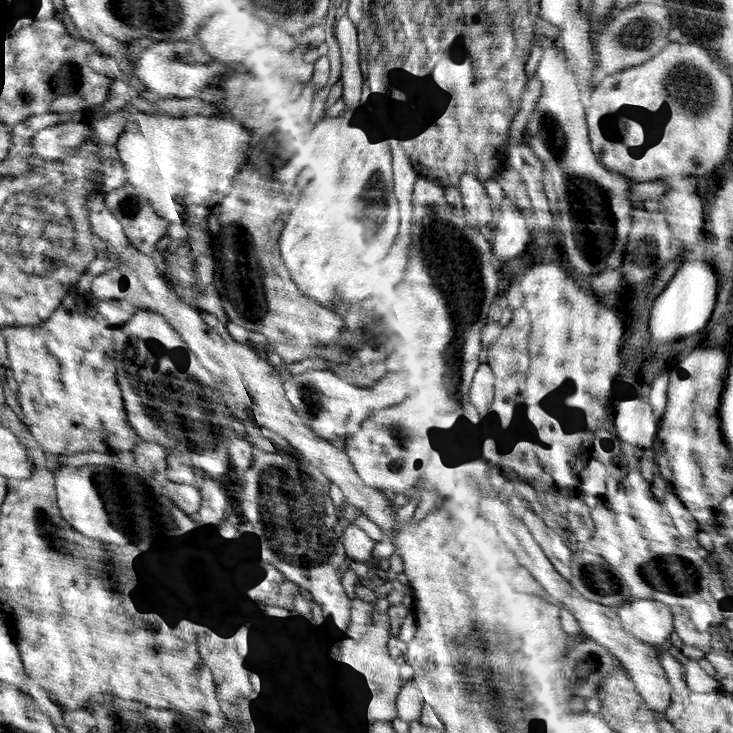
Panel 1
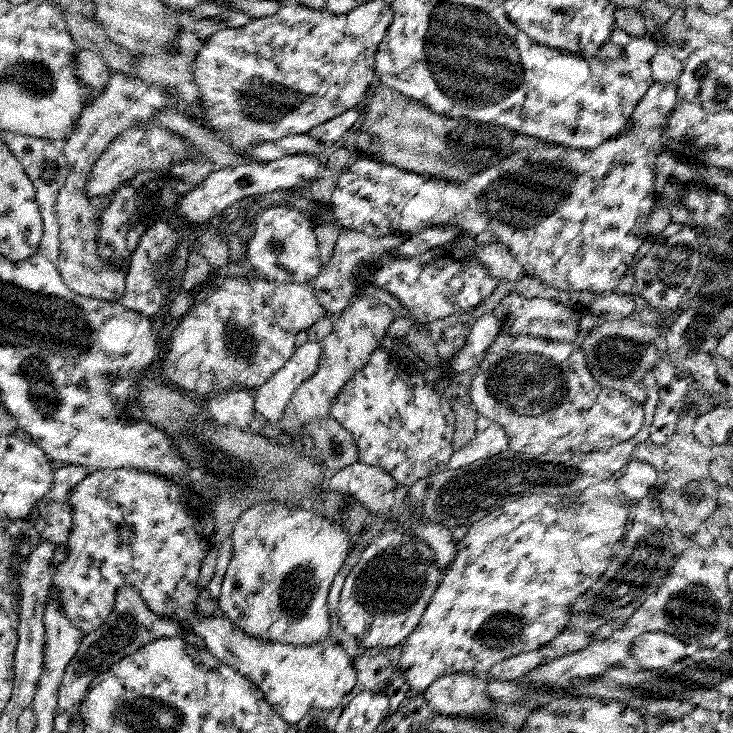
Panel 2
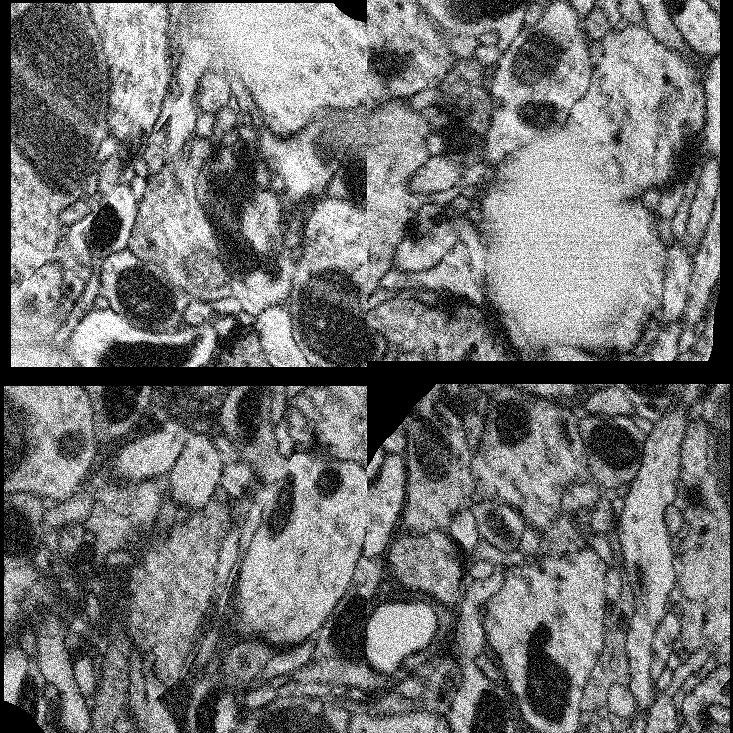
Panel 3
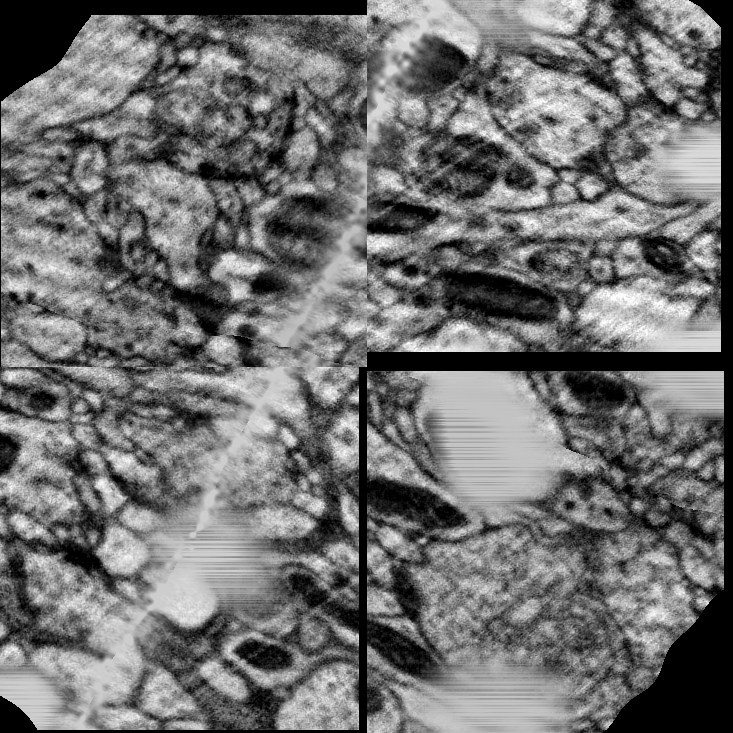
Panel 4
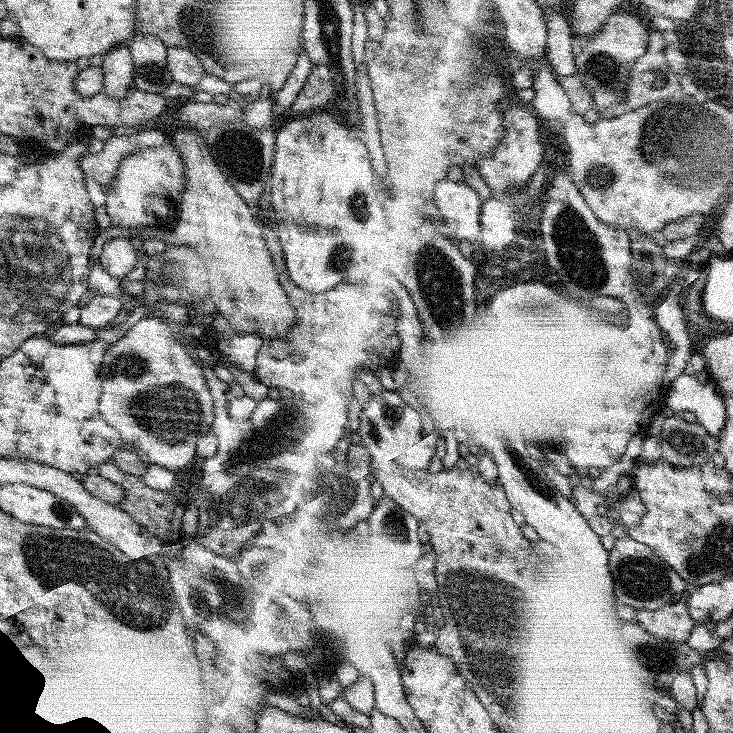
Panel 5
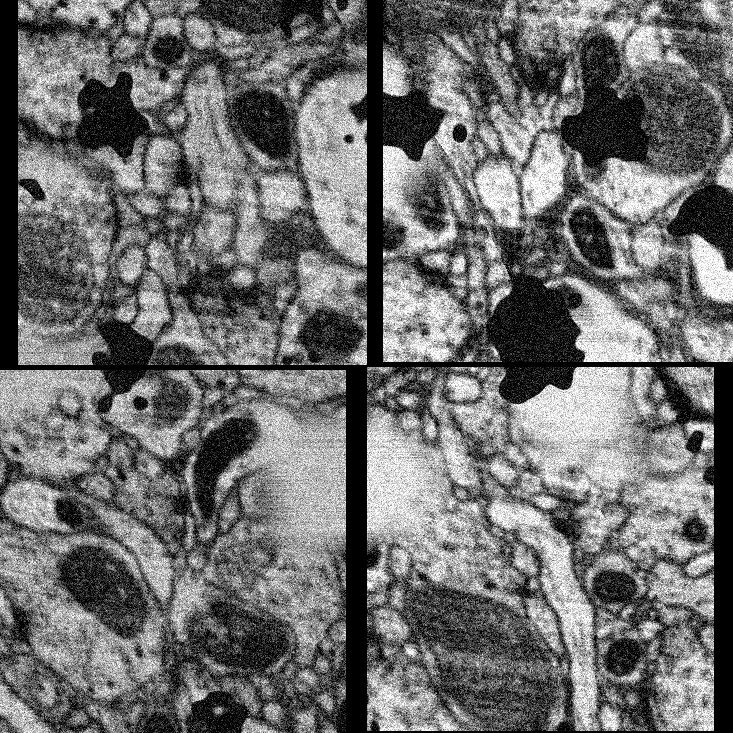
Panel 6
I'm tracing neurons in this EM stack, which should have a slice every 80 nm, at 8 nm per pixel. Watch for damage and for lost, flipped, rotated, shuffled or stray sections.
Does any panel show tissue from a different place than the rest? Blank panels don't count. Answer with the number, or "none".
2

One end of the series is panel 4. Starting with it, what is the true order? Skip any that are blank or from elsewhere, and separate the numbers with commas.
4, 1, 5, 3, 6

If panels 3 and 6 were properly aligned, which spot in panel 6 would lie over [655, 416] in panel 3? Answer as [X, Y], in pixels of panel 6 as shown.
[595, 632]

